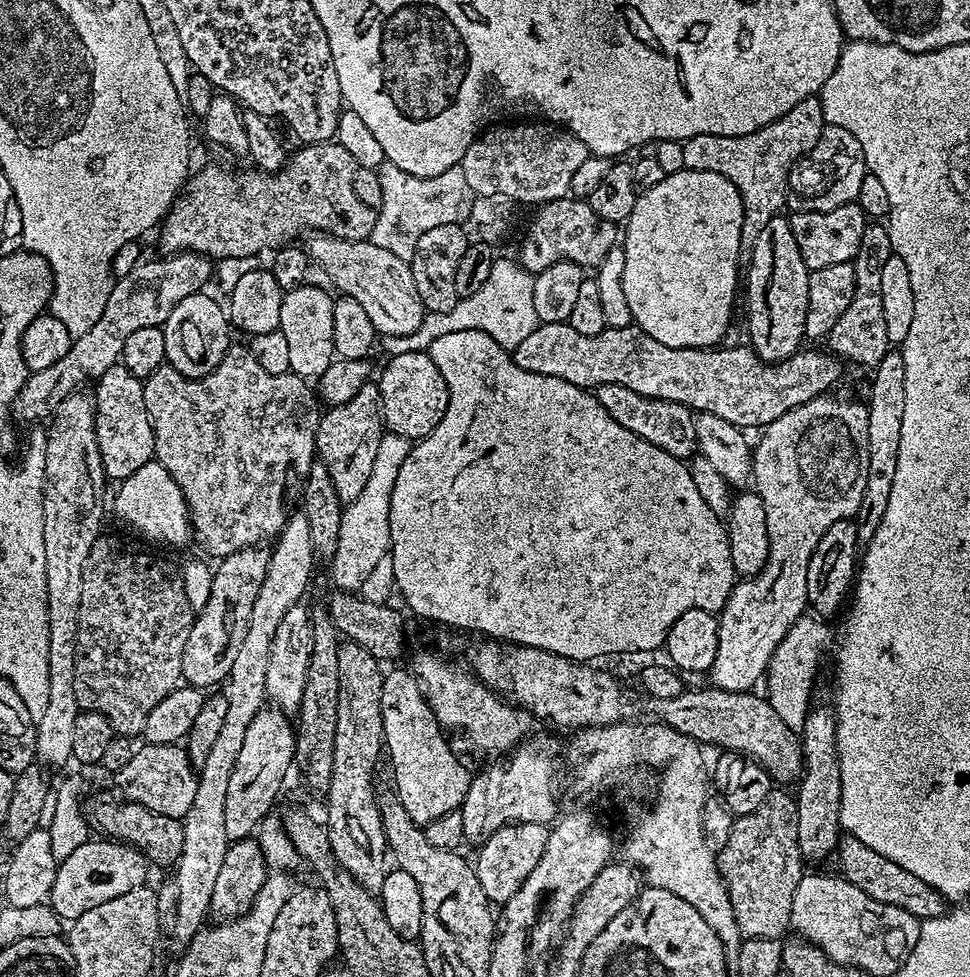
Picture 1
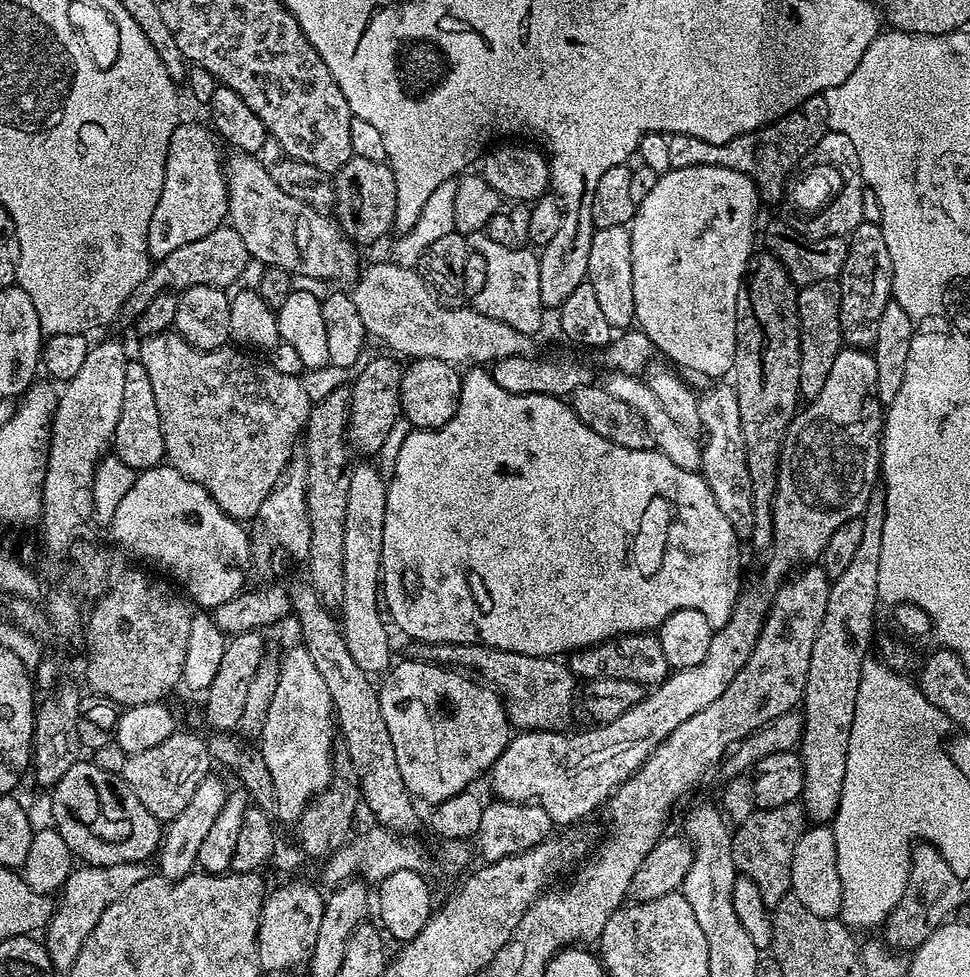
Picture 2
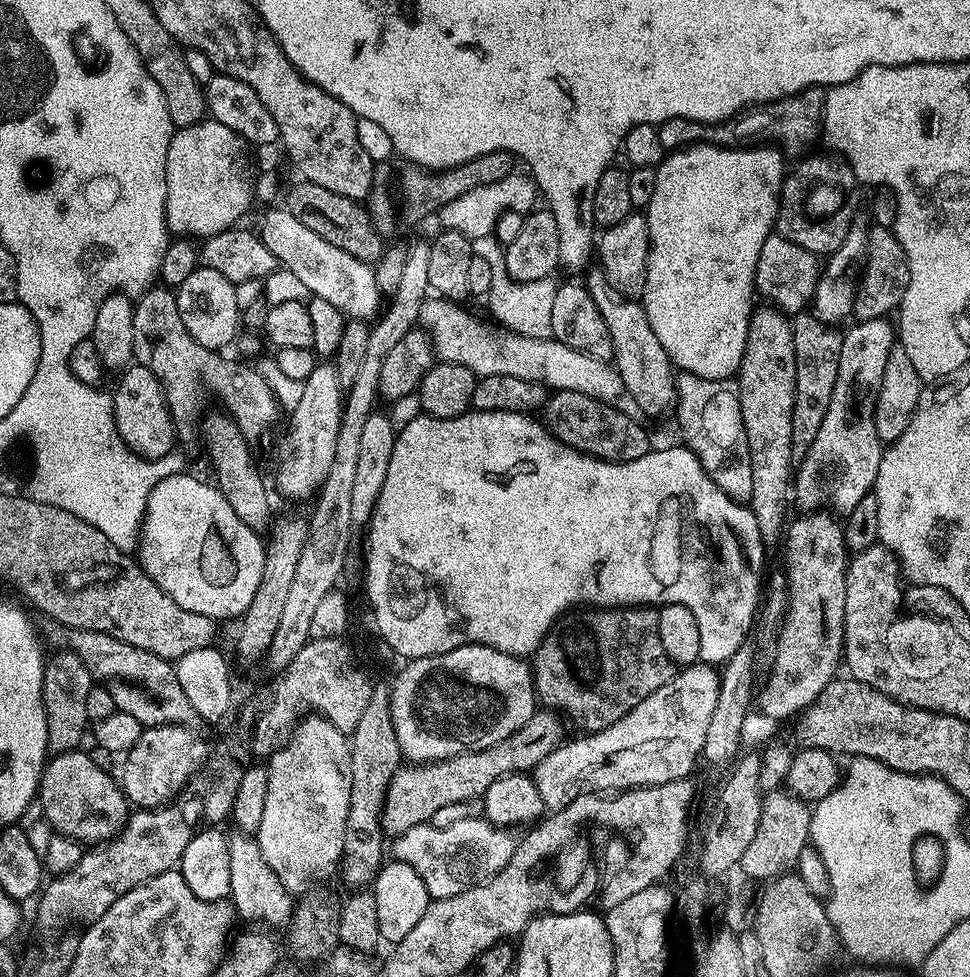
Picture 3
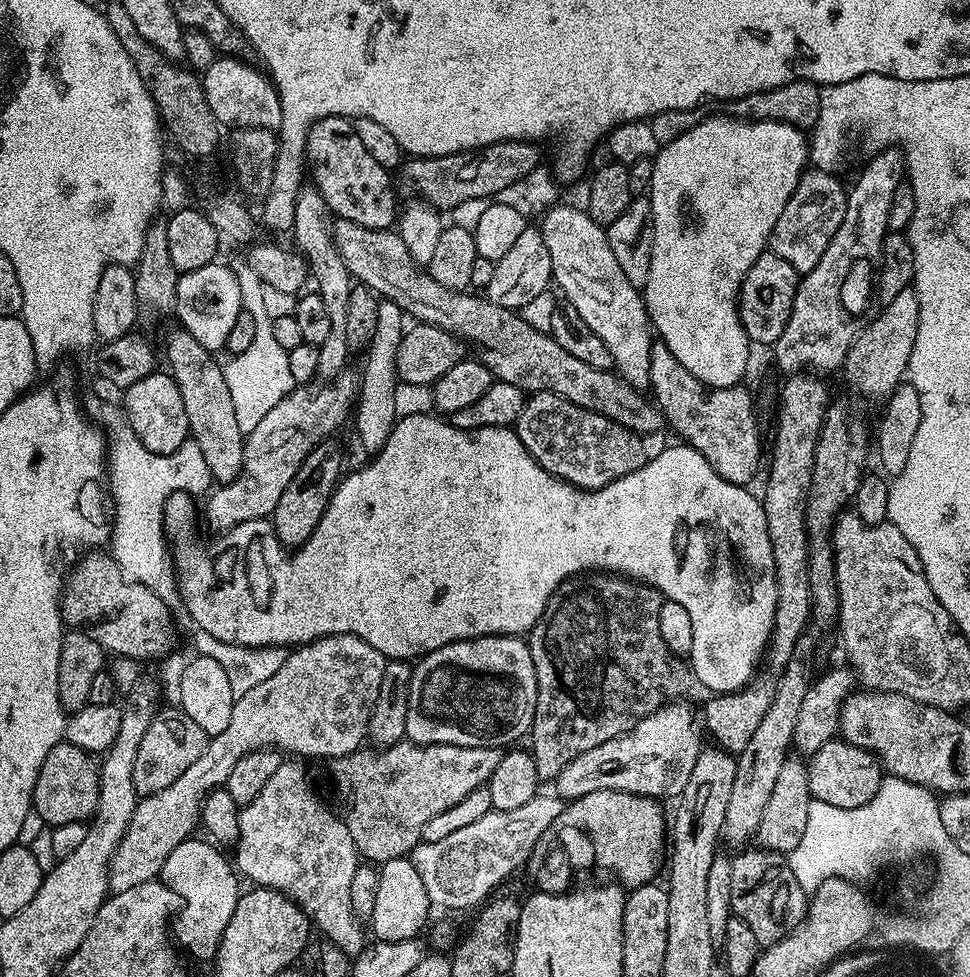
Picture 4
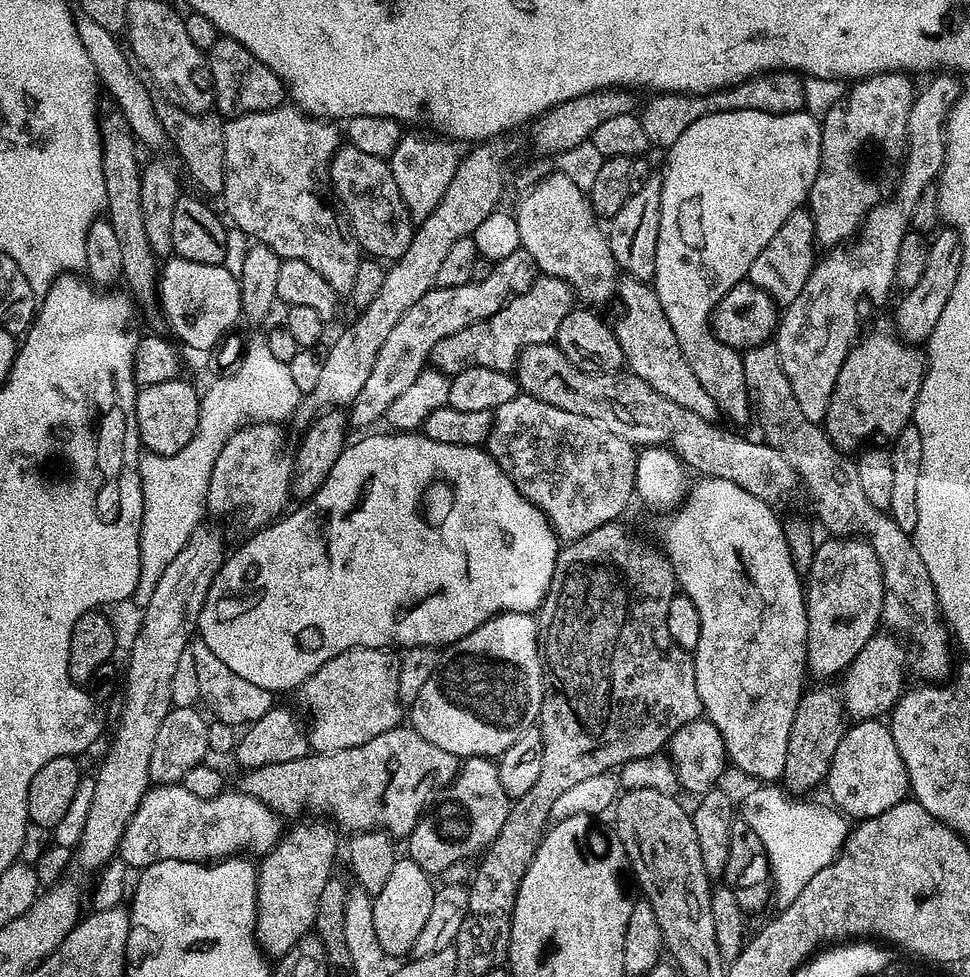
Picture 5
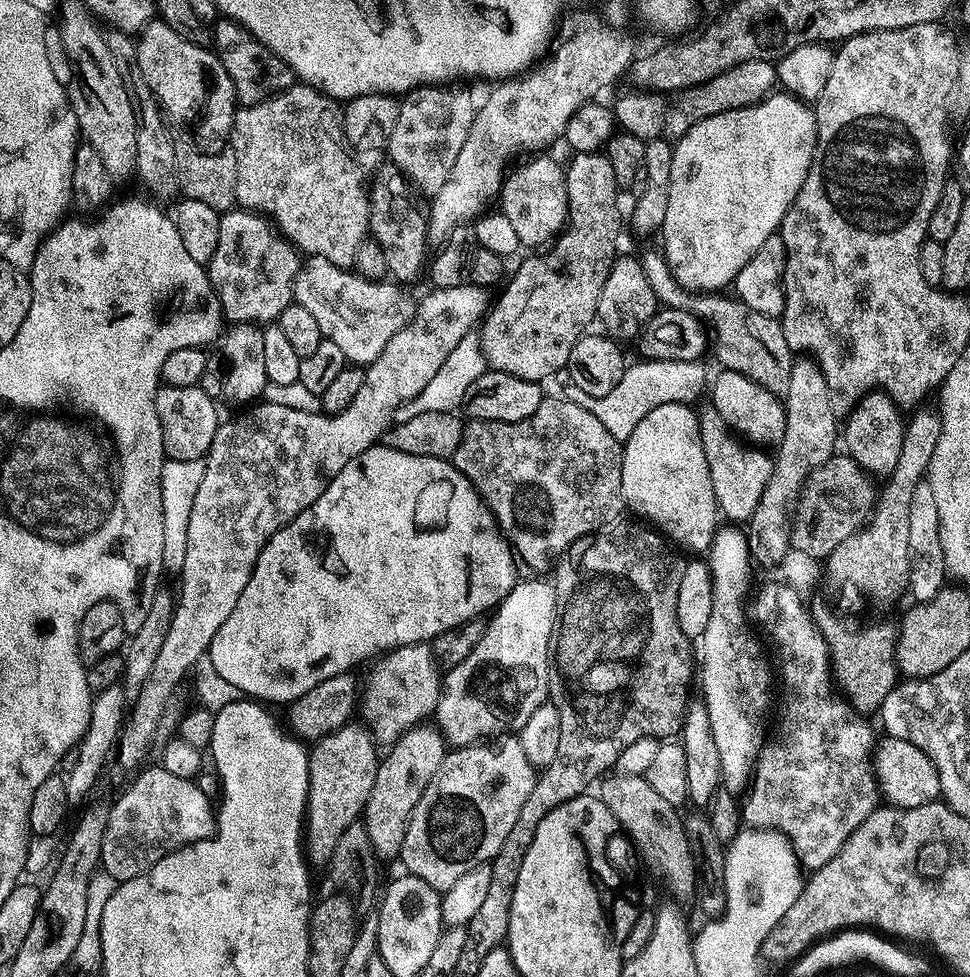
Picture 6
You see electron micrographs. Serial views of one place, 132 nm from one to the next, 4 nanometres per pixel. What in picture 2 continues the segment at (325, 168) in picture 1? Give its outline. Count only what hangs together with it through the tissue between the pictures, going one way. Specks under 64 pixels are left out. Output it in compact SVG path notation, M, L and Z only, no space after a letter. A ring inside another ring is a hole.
M351 156L339 172L335 173L336 190L335 219L341 232L357 246L372 244L380 240L396 221L398 206L398 186L394 182L394 174L385 161L370 162L370 158Z

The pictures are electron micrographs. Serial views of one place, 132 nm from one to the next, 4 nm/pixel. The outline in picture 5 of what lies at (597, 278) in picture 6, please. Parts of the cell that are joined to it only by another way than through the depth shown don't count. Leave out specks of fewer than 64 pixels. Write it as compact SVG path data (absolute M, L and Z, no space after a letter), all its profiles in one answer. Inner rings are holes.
M537 275L521 296L509 300L502 310L490 314L490 318L474 322L442 338L442 342L434 342L434 350L428 355L431 367L448 378L471 368L512 372L525 348L555 341L562 318L570 314L573 306L574 293L566 281L557 276Z

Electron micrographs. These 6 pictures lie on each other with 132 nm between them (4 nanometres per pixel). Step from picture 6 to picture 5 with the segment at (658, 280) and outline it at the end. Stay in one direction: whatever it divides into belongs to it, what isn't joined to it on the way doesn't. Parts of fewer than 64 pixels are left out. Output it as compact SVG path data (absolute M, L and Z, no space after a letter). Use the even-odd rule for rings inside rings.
M769 342L767 344L760 344L756 348L747 349L742 356L744 362L744 373L746 374L746 386L748 387L748 397L752 399L752 406L754 409L755 419L760 419L760 432L762 435L762 440L764 443L769 444L773 447L778 454L786 458L786 462L793 467L799 476L799 483L802 488L808 491L808 496L812 499L812 508L816 511L816 516L820 519L820 524L825 528L827 535L832 538L859 538L861 540L867 540L868 545L874 550L874 554L878 556L878 562L880 563L880 569L882 570L882 578L884 579L884 601L882 602L882 614L880 619L882 621L883 627L887 629L889 633L899 634L905 641L909 640L916 649L910 652L910 672L917 676L917 681L920 682L944 682L953 675L954 667L952 668L952 648L954 652L954 644L950 639L949 629L946 627L945 621L942 619L940 614L940 603L936 600L936 591L934 586L930 582L930 574L926 570L926 562L922 562L922 558L918 554L915 543L913 539L909 536L909 533L903 532L901 528L898 527L895 522L893 522L892 517L888 515L887 512L880 512L874 506L870 506L870 502L866 499L864 491L862 491L862 485L858 482L858 470L856 469L856 460L853 459L851 455L847 452L839 452L835 446L830 442L830 438L825 434L823 427L820 424L814 424L806 418L806 414L802 414L802 409L798 406L798 401L794 398L794 390L790 390L790 378L786 378L786 370L782 370L782 362L780 361L780 355L776 349L775 343Z

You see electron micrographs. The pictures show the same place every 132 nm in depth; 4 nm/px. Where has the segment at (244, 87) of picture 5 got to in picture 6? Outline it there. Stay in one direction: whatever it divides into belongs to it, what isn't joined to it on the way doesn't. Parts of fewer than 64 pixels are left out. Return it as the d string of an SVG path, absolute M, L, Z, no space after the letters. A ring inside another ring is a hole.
M221 18L216 21L210 32L210 40L214 45L216 57L226 66L226 74L230 74L230 82L234 82L237 105L257 104L276 96L292 87L294 73L278 54L274 54L254 34L250 34L240 24Z

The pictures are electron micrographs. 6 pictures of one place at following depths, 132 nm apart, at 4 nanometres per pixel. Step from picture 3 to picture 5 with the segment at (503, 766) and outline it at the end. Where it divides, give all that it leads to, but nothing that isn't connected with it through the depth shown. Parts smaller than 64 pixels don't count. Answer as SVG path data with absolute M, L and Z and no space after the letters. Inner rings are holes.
M397 726L386 730L386 734L378 734L378 738L370 738L370 742L362 742L362 746L337 752L318 752L299 756L290 762L249 768L243 773L238 788L245 796L258 798L284 818L296 816L299 812L321 812L324 815L321 817L341 829L344 827L348 834L383 830L393 838L406 838L433 803L437 793L447 788L455 778L461 763L461 757L450 754L450 750L434 746L434 742L426 742L426 738L422 738L422 734L415 732L412 727Z

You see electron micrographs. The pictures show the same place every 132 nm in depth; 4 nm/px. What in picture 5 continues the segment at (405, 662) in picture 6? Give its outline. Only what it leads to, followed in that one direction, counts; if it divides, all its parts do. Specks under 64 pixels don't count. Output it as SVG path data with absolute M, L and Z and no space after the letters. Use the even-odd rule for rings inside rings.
M347 648L342 654L330 658L298 689L300 704L308 711L306 731L308 742L313 753L337 752L354 746L362 746L362 742L370 742L370 738L378 738L378 734L386 734L386 730L397 727L401 723L402 705L398 694L398 676L400 662L395 651L386 648Z

